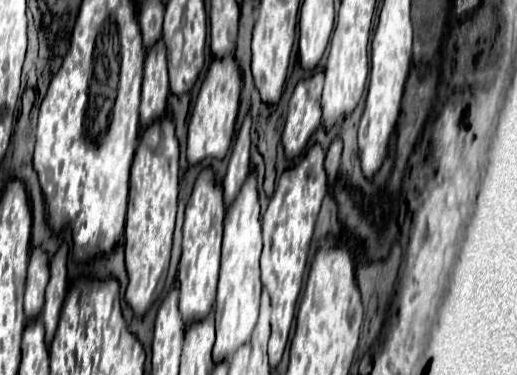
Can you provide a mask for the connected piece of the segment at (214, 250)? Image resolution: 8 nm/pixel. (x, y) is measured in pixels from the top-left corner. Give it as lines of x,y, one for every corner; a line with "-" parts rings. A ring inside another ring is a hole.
204,169
194,185
190,201
186,205
184,219
184,241
182,259
178,269
178,289
180,289
180,313
188,325
206,319
216,299
216,283
220,269
220,243
222,243
222,221
224,221
224,201
222,189
214,183
212,169

